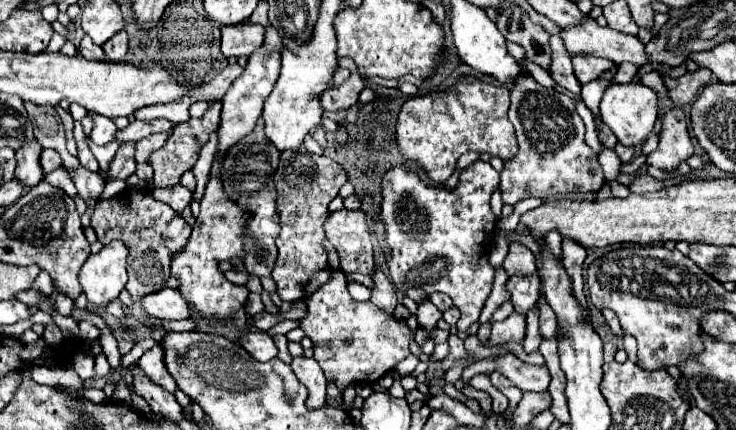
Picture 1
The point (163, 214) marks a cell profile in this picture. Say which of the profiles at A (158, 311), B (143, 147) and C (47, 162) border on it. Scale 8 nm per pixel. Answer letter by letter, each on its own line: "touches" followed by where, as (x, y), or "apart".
A: touches (150, 293)
B: apart
C: apart

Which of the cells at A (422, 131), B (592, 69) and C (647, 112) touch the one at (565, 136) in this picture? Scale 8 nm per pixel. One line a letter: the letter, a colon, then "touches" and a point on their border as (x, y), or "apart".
A: touches (513, 128)
B: apart
C: apart

